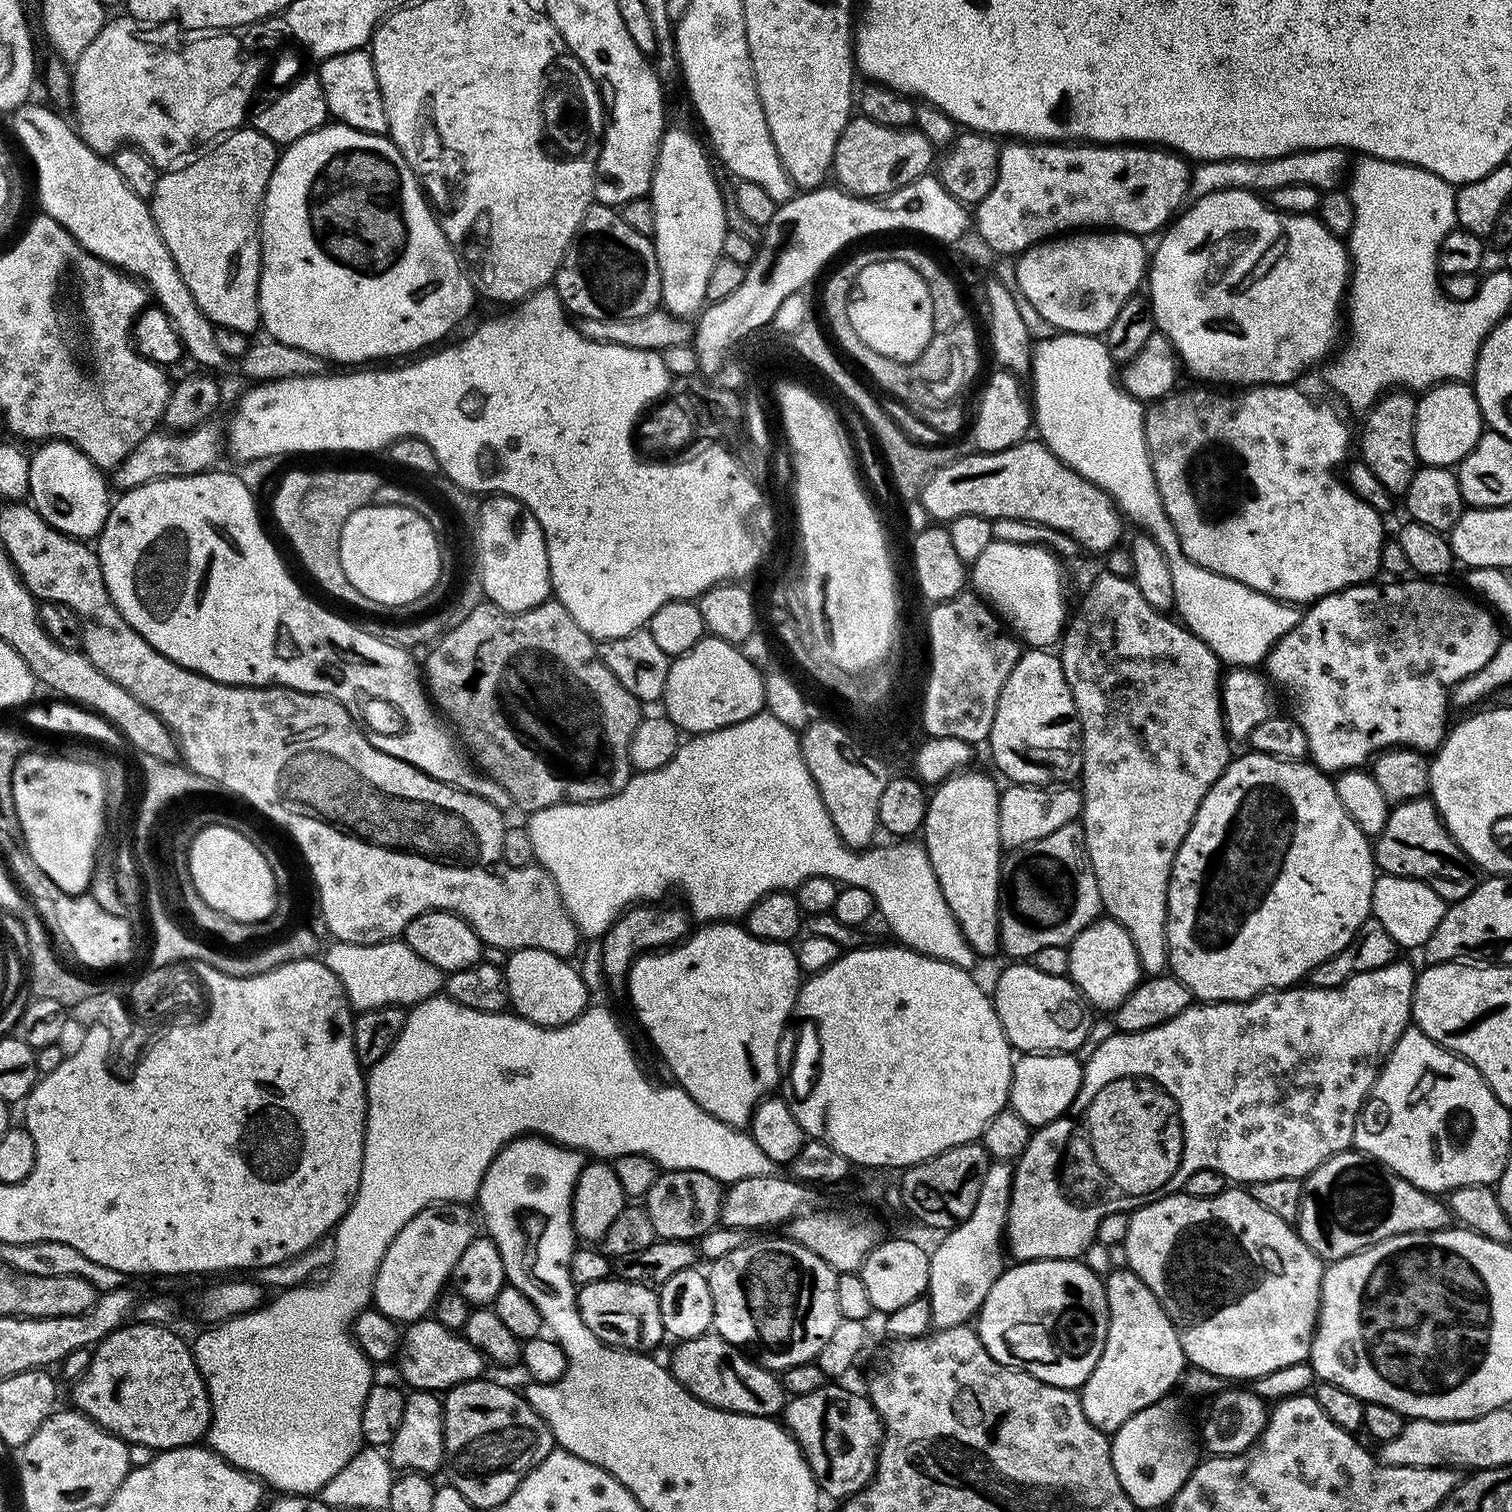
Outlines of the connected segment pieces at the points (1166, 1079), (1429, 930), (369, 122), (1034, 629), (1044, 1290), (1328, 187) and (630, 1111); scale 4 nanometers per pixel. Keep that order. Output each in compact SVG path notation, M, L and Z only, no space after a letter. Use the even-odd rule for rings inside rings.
M1397 962L1390 966L1382 966L1382 970L1370 970L1366 974L1358 974L1350 978L1337 988L1313 988L1311 986L1293 986L1283 990L1264 992L1255 996L1253 1000L1229 1000L1227 1002L1196 1002L1192 1007L1182 1010L1178 1018L1170 1018L1162 1026L1154 1026L1150 1030L1141 1032L1117 1031L1116 1036L1108 1036L1092 1052L1088 1064L1083 1065L1084 1077L1080 1083L1078 1094L1068 1110L1074 1110L1084 1106L1094 1092L1110 1078L1120 1074L1154 1074L1162 1084L1168 1086L1172 1092L1172 1098L1176 1100L1176 1122L1180 1132L1180 1148L1186 1154L1182 1168L1172 1182L1164 1186L1164 1196L1179 1193L1184 1187L1186 1178L1198 1170L1218 1170L1225 1181L1235 1182L1240 1186L1270 1182L1271 1179L1298 1179L1303 1181L1322 1162L1326 1162L1334 1154L1349 1151L1354 1144L1354 1130L1356 1120L1360 1116L1360 1109L1364 1101L1368 1099L1368 1092L1372 1089L1372 1083L1376 1081L1376 1075L1380 1073L1380 1067L1388 1059L1394 1050L1398 1038L1410 1026L1412 1020L1412 995L1416 985L1417 969L1410 965Z
M1380 874L1374 882L1371 915L1378 922L1382 922L1382 926L1386 926L1390 938L1394 938L1394 942L1401 949L1423 949L1430 934L1434 934L1438 922L1442 922L1445 907L1444 899L1423 880Z
M355 48L342 54L334 54L319 61L318 75L322 82L322 90L326 94L328 115L333 121L375 136L387 133L388 119L382 94L378 90L378 74L374 74L371 51Z
M997 540L982 550L968 574L973 591L1025 645L1032 648L1053 647L1061 639L1068 618L1062 568L1054 555L1043 545Z
M1029 1260L1027 1262L1016 1262L1005 1267L1000 1276L990 1286L990 1294L986 1294L984 1305L980 1307L978 1313L978 1331L980 1340L986 1346L986 1350L998 1362L1002 1362L1011 1368L1021 1368L1022 1371L1030 1373L1034 1378L1038 1378L1047 1384L1053 1384L1059 1388L1070 1388L1079 1390L1084 1387L1086 1378L1098 1366L1098 1358L1102 1358L1102 1350L1106 1346L1106 1334L1108 1333L1108 1299L1104 1293L1104 1280L1097 1276L1095 1272L1089 1270L1087 1263L1075 1260Z
M1323 148L1309 152L1295 152L1269 160L1202 160L1191 169L1190 192L1199 198L1222 190L1246 190L1257 194L1271 194L1278 186L1314 186L1321 193L1332 191L1345 183L1350 172L1349 153L1342 148Z
M437 994L431 996L430 999L422 1001L422 1003L415 1005L408 1012L408 1021L402 1030L402 1034L398 1038L398 1042L394 1042L394 1046L386 1054L386 1058L382 1058L377 1064L371 1065L370 1071L366 1076L366 1087L368 1090L368 1121L364 1123L364 1157L362 1158L362 1178L358 1186L358 1194L355 1202L350 1206L350 1210L340 1220L339 1224L334 1229L334 1237L336 1236L336 1260L332 1264L332 1273L330 1280L321 1285L312 1284L308 1288L292 1288L289 1292L284 1292L276 1301L265 1303L263 1306L256 1309L255 1312L248 1312L244 1316L235 1316L232 1320L225 1320L221 1323L205 1327L204 1333L197 1338L196 1344L191 1345L192 1354L196 1357L196 1365L200 1371L201 1376L206 1378L208 1385L208 1397L212 1403L212 1424L208 1427L208 1434L206 1437L207 1447L212 1451L217 1452L221 1458L228 1460L234 1467L240 1468L243 1472L249 1473L256 1477L257 1480L263 1482L265 1485L280 1488L281 1493L284 1494L316 1494L321 1488L326 1486L326 1482L330 1482L330 1478L334 1478L334 1474L338 1474L338 1470L342 1470L342 1466L346 1466L346 1462L350 1462L350 1458L354 1458L356 1452L361 1451L362 1441L360 1435L362 1434L362 1406L366 1402L366 1394L372 1389L374 1377L373 1365L364 1356L362 1351L356 1344L356 1338L352 1335L352 1323L356 1320L358 1310L363 1310L372 1304L372 1283L378 1274L378 1266L382 1266L382 1258L386 1254L386 1250L390 1246L390 1242L394 1242L394 1238L398 1238L398 1230L402 1230L402 1226L406 1226L406 1222L410 1222L410 1218L414 1218L422 1211L423 1208L429 1208L431 1204L463 1204L467 1205L469 1202L475 1201L480 1195L480 1187L482 1186L482 1178L486 1174L486 1170L490 1166L490 1162L494 1162L494 1158L499 1152L506 1147L511 1140L516 1140L520 1136L531 1136L533 1134L543 1136L546 1140L553 1140L555 1144L561 1144L563 1148L574 1148L577 1152L587 1154L592 1158L615 1158L622 1154L642 1154L648 1156L660 1165L661 1169L671 1170L673 1168L681 1168L682 1170L702 1170L706 1174L710 1174L719 1180L721 1184L727 1186L738 1182L742 1178L754 1178L755 1176L767 1176L773 1171L774 1166L770 1162L770 1158L766 1158L766 1154L762 1154L762 1149L759 1148L758 1142L754 1142L754 1138L747 1131L739 1128L731 1128L726 1122L722 1122L718 1118L714 1118L710 1114L706 1114L702 1110L702 1106L698 1106L698 1102L694 1102L694 1098L690 1098L690 1094L686 1094L680 1087L671 1086L667 1088L666 1085L656 1085L650 1077L644 1076L644 1072L640 1069L640 1064L636 1061L636 1052L632 1049L632 1044L628 1041L626 1033L620 1029L620 1024L616 1021L616 1016L608 1008L595 1008L589 1006L584 1009L584 1013L580 1015L577 1020L569 1024L563 1024L560 1028L543 1028L534 1022L522 1019L521 1016L513 1014L511 1011L505 1010L503 1012L479 1012L478 1010L470 1010L466 1006L462 1006L458 1002L454 1002L446 994Z

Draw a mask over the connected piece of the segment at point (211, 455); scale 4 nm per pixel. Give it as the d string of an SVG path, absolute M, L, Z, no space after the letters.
M216 422L199 424L189 432L157 430L142 438L142 442L138 442L138 446L130 450L130 454L111 473L110 480L115 487L116 484L120 487L121 493L126 493L155 480L193 476L215 469L220 452L222 456L222 428L221 425L219 428Z

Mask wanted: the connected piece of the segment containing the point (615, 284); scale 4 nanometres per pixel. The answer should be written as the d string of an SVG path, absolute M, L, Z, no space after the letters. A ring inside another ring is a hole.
M593 203L582 218L574 238L564 251L564 261L554 277L554 287L560 296L560 303L573 317L579 318L638 318L642 314L650 314L655 308L661 307L658 258L655 246L649 237L638 234L620 217L615 208L607 208L605 204Z

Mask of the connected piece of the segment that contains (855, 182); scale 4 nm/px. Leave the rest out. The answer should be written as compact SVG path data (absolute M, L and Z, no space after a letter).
M862 115L849 119L838 138L830 169L835 183L851 196L883 198L929 171L934 149L919 128L887 128Z

